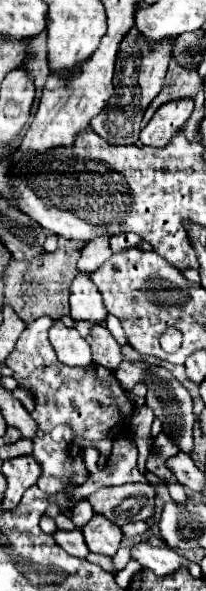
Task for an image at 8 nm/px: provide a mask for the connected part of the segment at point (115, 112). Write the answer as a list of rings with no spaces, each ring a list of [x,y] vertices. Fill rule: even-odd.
[[[136,25],[128,31],[128,35],[122,39],[118,57],[116,57],[116,71],[114,71],[114,99],[108,101],[104,111],[92,119],[92,129],[114,145],[134,145],[138,141],[140,125],[144,119],[144,111],[150,105],[150,101],[160,93],[164,85],[164,75],[168,61],[172,57],[174,39],[164,37],[158,43],[150,43]]]

